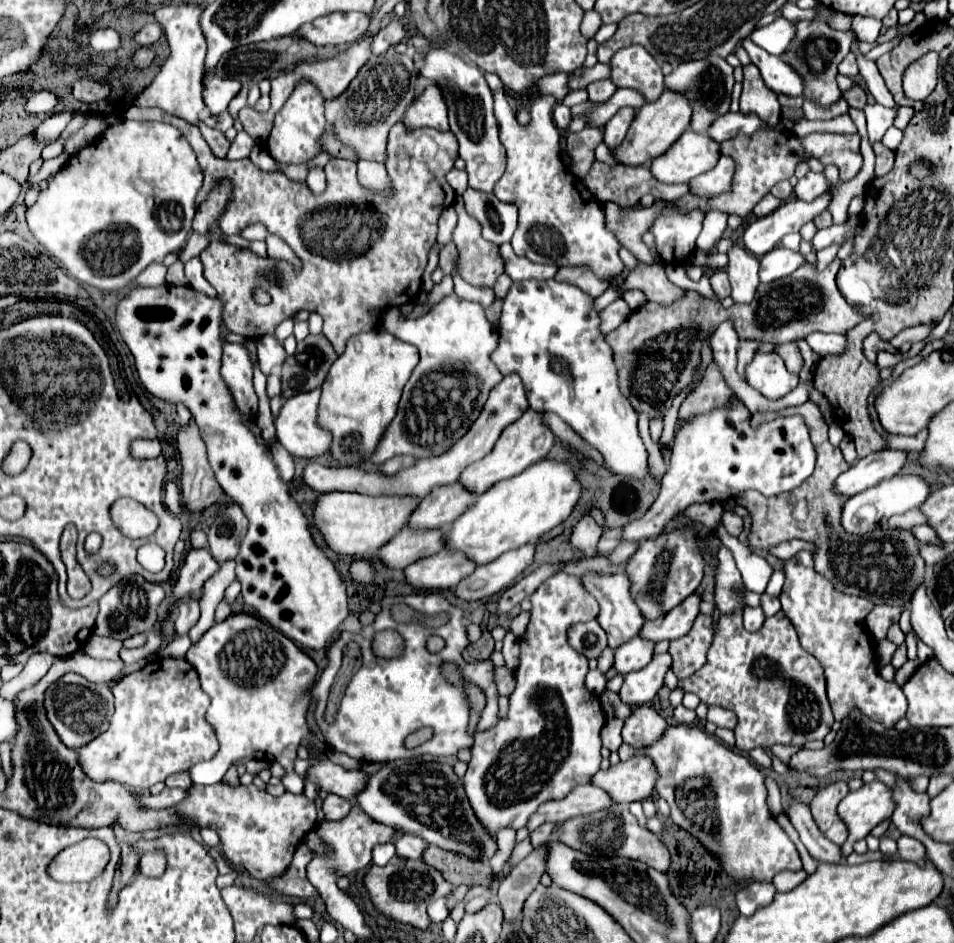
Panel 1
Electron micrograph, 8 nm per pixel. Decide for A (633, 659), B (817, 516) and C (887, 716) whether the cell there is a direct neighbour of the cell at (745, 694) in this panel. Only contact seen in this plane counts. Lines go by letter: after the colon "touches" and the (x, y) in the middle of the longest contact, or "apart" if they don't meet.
A: apart
B: apart
C: touches (815, 659)

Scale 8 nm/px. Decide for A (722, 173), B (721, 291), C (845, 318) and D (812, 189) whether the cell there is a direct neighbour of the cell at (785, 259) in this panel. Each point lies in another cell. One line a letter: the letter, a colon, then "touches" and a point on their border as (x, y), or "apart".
A: apart
B: apart
C: touches (782, 277)
D: apart

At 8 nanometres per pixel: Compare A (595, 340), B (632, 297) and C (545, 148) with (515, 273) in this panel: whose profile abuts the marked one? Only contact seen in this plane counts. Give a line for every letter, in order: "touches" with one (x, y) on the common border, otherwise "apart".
A: touches (533, 279)
B: apart
C: touches (530, 259)

